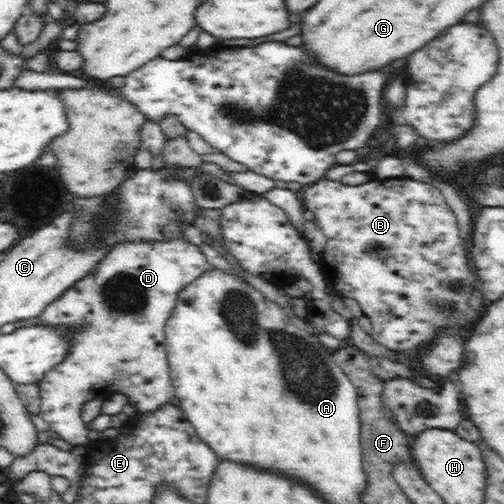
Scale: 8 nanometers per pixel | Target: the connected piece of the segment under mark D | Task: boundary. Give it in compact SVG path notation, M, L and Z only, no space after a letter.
M163 239L162 242L126 242L126 244L116 244L105 257L101 258L100 264L88 276L84 276L81 280L78 280L72 288L69 288L57 300L49 302L45 306L45 309L37 317L34 317L34 326L53 328L53 330L56 330L56 328L69 328L69 333L67 334L67 344L69 345L67 346L64 358L54 368L50 369L48 373L44 374L42 380L37 382L40 395L39 416L48 422L51 430L60 434L61 438L67 440L73 446L90 445L87 439L88 429L81 419L81 408L90 399L107 397L112 393L122 393L127 396L127 404L130 404L133 408L132 419L144 414L150 414L151 411L158 410L160 406L164 406L166 403L175 403L175 388L171 381L165 349L165 324L169 320L169 316L173 313L177 294L181 290L184 290L196 277L200 277L210 266L212 265L198 246L186 240Z

